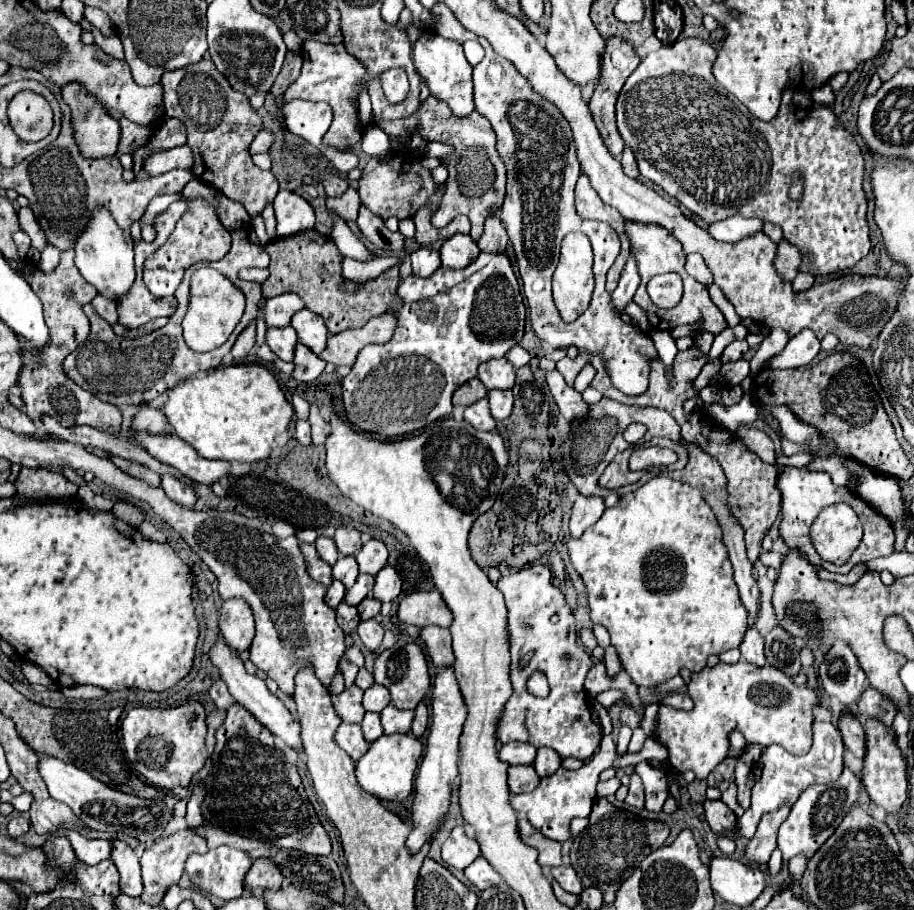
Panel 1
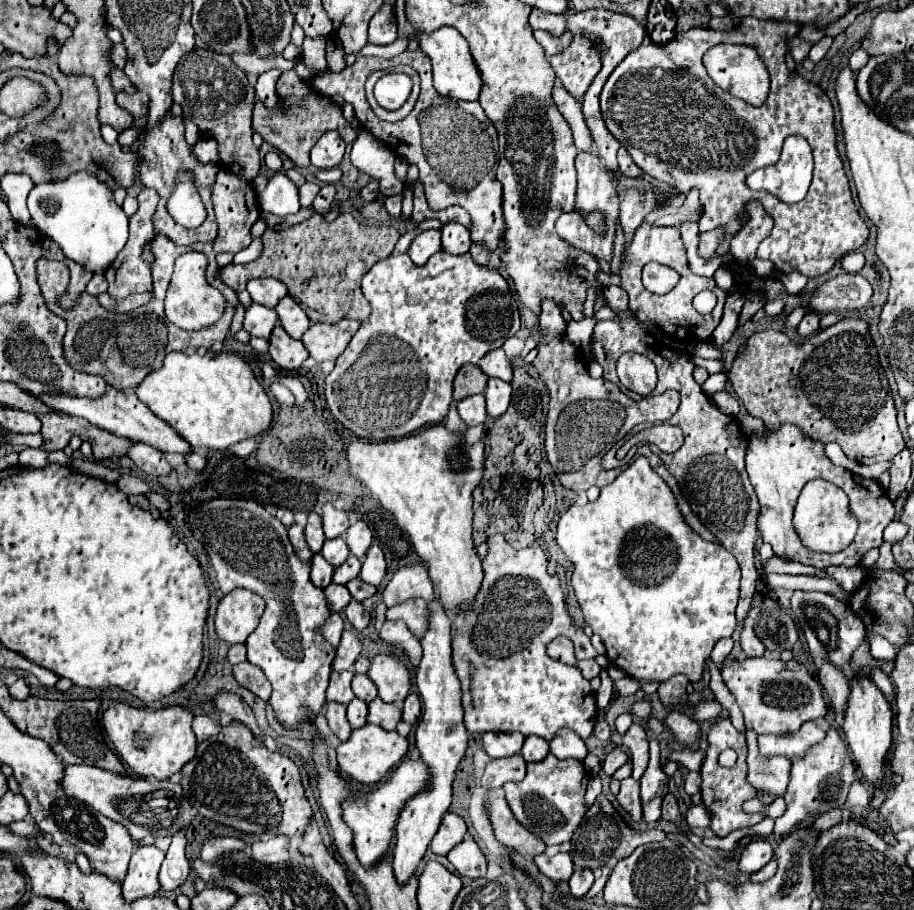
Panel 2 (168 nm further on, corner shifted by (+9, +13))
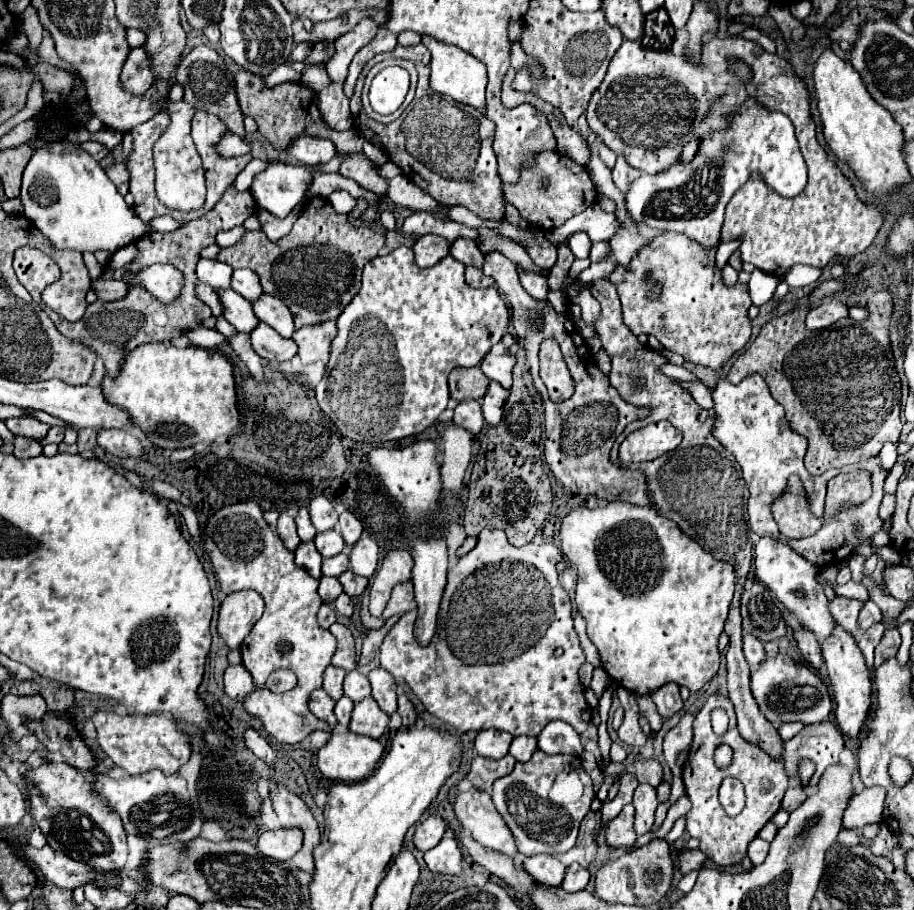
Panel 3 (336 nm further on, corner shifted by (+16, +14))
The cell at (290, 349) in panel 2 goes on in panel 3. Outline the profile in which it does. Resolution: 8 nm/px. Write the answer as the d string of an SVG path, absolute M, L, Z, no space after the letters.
M258 323L258 327L250 333L252 347L266 361L290 361L296 355L296 343L292 339L280 337L268 325Z

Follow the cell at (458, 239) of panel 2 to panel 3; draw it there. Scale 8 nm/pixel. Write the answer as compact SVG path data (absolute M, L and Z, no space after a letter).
M458 237L452 243L452 257L464 265L472 265L478 269L482 269L482 265L484 265L484 253L478 249L478 245L474 241L470 241L466 237Z

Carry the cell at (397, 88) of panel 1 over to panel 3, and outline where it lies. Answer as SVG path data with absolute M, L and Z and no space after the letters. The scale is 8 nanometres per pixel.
M386 67L374 79L369 89L370 105L376 113L394 113L408 93L408 71L404 67Z

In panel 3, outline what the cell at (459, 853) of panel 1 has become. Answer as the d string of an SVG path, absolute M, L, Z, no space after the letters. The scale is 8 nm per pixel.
M426 817L414 831L414 845L420 851L428 851L438 845L438 841L446 833L446 821L442 817Z

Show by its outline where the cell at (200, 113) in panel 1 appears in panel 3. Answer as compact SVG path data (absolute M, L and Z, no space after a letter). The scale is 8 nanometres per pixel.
M208 45L194 47L190 51L190 55L180 61L176 81L184 85L184 101L192 103L196 107L196 111L216 113L224 121L224 125L228 125L228 129L232 133L236 133L240 137L246 137L244 123L242 123L242 111L238 107L236 91L234 91L232 73L228 71L226 63L222 61L222 57L212 47L208 47Z

